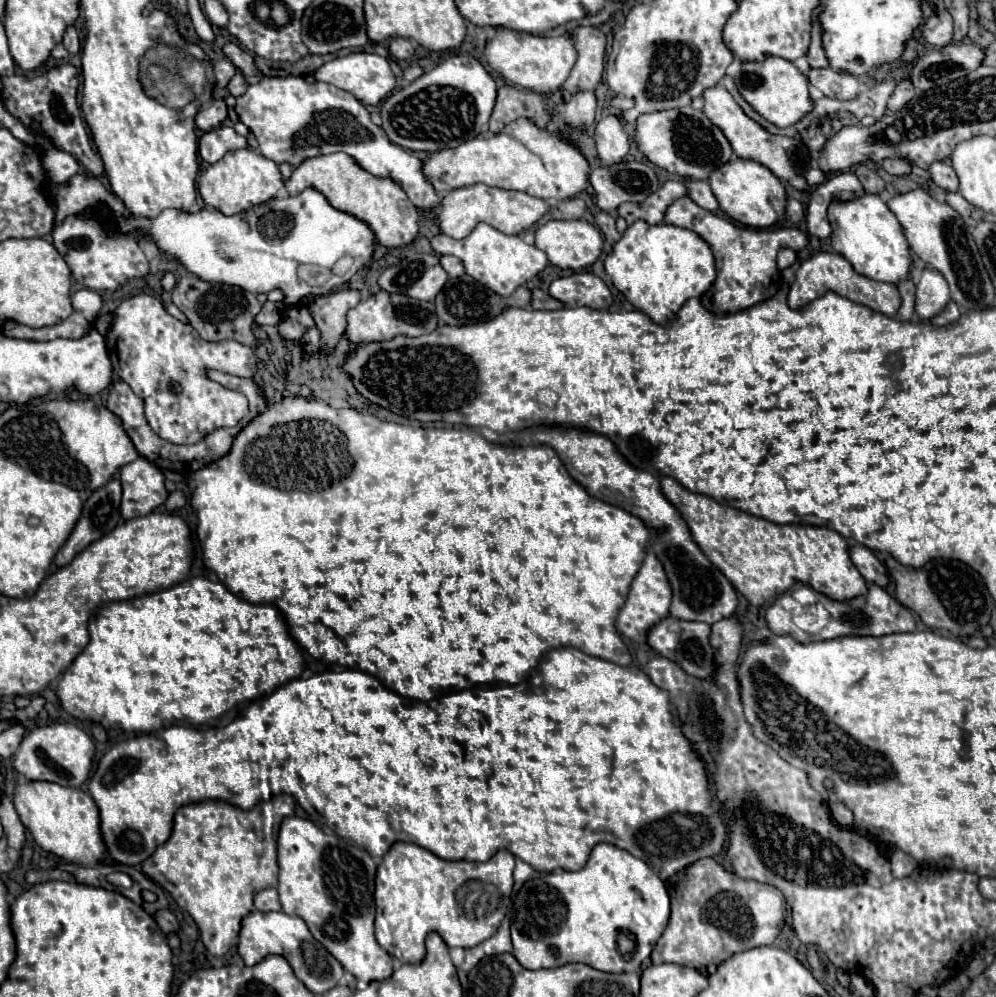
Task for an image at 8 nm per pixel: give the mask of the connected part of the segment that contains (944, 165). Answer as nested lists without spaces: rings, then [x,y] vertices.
[[[934,162],[930,168],[928,168],[928,174],[932,178],[934,184],[938,184],[940,188],[948,190],[948,192],[956,192],[958,190],[958,178],[952,170],[952,166],[948,162]]]

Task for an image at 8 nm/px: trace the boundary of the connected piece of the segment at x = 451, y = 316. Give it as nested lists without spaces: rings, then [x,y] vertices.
[[[462,274],[458,278],[448,278],[442,292],[438,292],[438,296],[436,296],[436,314],[444,324],[450,324],[450,326],[478,324],[478,322],[492,320],[494,316],[498,316],[506,308],[530,308],[530,296],[532,296],[532,292],[526,286],[520,286],[510,298],[504,298],[504,296],[498,296],[496,292],[488,290],[480,282],[472,280],[470,276]]]

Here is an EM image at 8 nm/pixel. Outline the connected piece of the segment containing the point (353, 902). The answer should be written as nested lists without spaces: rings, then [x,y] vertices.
[[[288,816],[278,836],[278,894],[286,914],[300,916],[312,936],[358,980],[392,976],[392,956],[374,938],[374,876],[376,864],[364,848],[334,834],[324,834],[306,818]]]

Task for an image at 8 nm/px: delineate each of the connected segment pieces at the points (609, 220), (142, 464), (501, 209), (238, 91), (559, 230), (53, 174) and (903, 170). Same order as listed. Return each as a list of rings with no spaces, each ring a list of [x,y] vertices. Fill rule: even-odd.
[[[598,212],[598,214],[594,216],[594,222],[598,224],[598,228],[602,230],[604,238],[606,238],[610,244],[614,244],[614,242],[620,238],[620,234],[618,234],[618,230],[616,230],[616,226],[614,226],[614,218],[612,218],[610,214]]]
[[[138,458],[120,470],[122,504],[120,512],[124,520],[150,514],[154,508],[166,502],[164,474],[146,458]]]
[[[474,184],[468,188],[452,190],[442,198],[438,212],[438,226],[442,234],[456,240],[466,238],[480,222],[486,222],[504,234],[518,234],[530,228],[532,224],[536,224],[546,212],[548,212],[548,204],[540,198],[528,196],[526,192],[512,192],[512,190],[492,188],[486,184]]]
[[[236,72],[236,76],[234,76],[234,78],[230,80],[230,84],[228,84],[230,94],[232,94],[234,98],[238,98],[238,96],[242,96],[242,92],[246,92],[246,88],[248,88],[248,84],[246,84],[242,72]]]
[[[550,220],[536,230],[536,246],[546,252],[548,262],[564,270],[584,270],[594,264],[602,252],[602,234],[586,220]]]
[[[52,148],[52,150],[46,150],[44,156],[42,156],[42,166],[46,168],[46,176],[48,180],[52,182],[52,190],[58,186],[58,184],[64,184],[68,182],[78,170],[80,170],[80,164],[78,160],[68,154],[68,152],[62,152],[58,148]]]
[[[888,158],[882,162],[882,168],[888,172],[888,174],[896,174],[896,176],[904,176],[904,174],[910,174],[910,164],[908,160],[900,160],[900,158]]]

